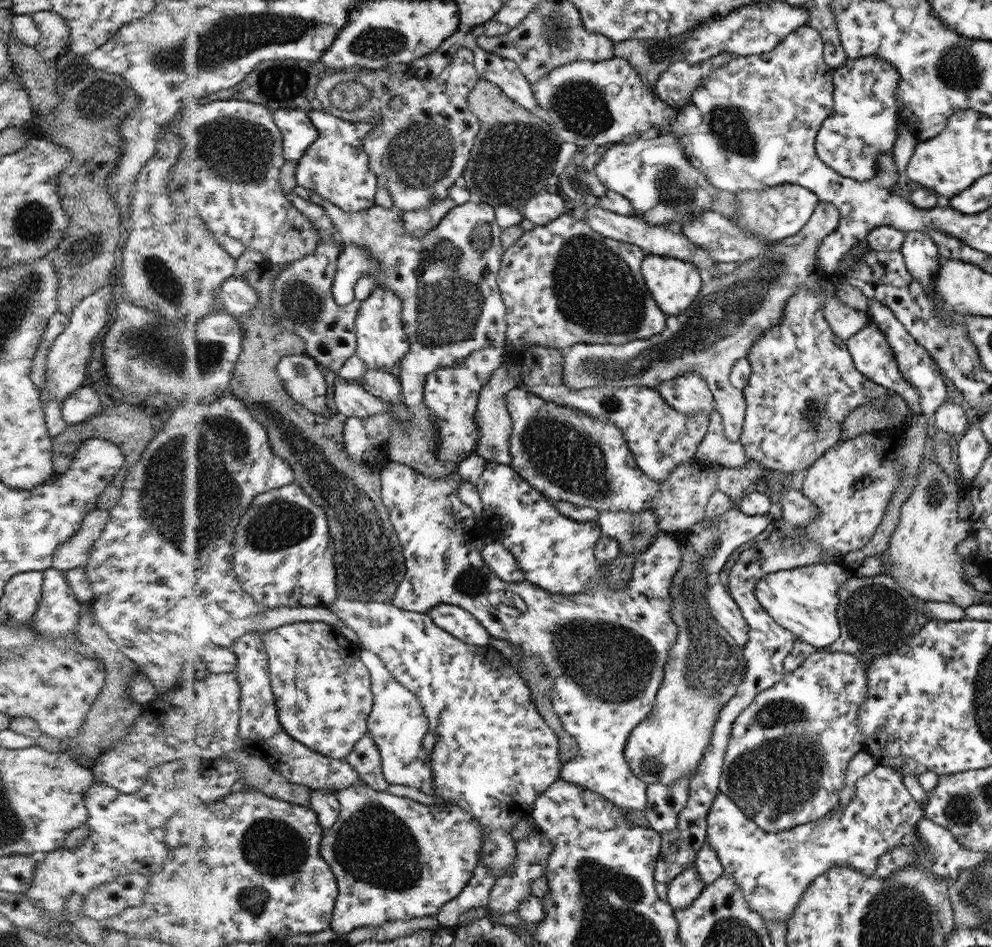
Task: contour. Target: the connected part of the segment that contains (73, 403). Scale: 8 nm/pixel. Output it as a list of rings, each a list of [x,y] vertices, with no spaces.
[[[87,385],[74,390],[60,404],[61,419],[66,426],[84,425],[89,419],[99,414],[103,407],[100,406],[97,393]]]

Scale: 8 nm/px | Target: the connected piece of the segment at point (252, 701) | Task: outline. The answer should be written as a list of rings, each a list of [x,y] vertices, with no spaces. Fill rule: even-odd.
[[[259,631],[248,632],[240,636],[233,646],[238,656],[237,676],[242,691],[240,734],[244,738],[243,749],[265,760],[272,769],[290,781],[311,787],[313,791],[326,788],[339,792],[359,784],[362,782],[360,774],[351,763],[325,756],[312,747],[305,746],[284,729],[276,705],[276,695],[272,690],[270,656],[264,643],[264,635]]]

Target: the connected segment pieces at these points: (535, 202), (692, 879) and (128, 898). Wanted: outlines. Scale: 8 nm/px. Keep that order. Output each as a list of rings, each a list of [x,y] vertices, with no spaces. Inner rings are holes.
[[[557,191],[538,192],[524,203],[522,216],[534,225],[543,226],[563,215],[563,202]]]
[[[689,863],[675,878],[666,882],[666,888],[665,901],[672,909],[681,910],[691,906],[703,889],[703,882],[694,863]]]
[[[131,873],[116,876],[111,882],[101,882],[84,897],[82,915],[100,921],[138,906],[143,902],[147,881],[148,877]]]

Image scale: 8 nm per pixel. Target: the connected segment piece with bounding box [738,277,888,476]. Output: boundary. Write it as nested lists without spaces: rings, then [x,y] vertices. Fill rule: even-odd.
[[[835,277],[820,282],[820,287],[810,289],[809,287],[801,287],[788,298],[787,304],[784,306],[784,312],[781,313],[780,321],[775,326],[769,327],[758,339],[754,340],[751,348],[747,352],[747,360],[749,363],[750,375],[747,384],[742,389],[742,395],[745,401],[744,420],[742,424],[742,432],[738,438],[738,444],[743,448],[744,456],[747,460],[756,461],[759,465],[766,469],[779,471],[787,476],[798,474],[803,469],[816,461],[819,457],[823,457],[825,452],[831,450],[833,446],[843,442],[841,439],[841,422],[845,420],[845,416],[856,406],[868,404],[871,399],[876,399],[887,394],[888,390],[874,383],[872,379],[865,378],[855,367],[852,361],[851,352],[849,352],[847,343],[833,332],[828,325],[828,321],[824,318],[823,310],[826,298],[830,296],[830,292],[837,288],[838,280]]]

